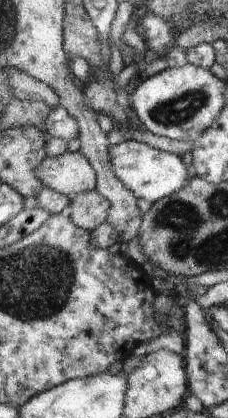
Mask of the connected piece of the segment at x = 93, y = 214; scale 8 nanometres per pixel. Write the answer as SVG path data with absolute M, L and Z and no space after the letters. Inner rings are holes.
M95 189L74 196L70 207L67 209L67 215L77 227L92 232L106 223L110 209L110 199Z

